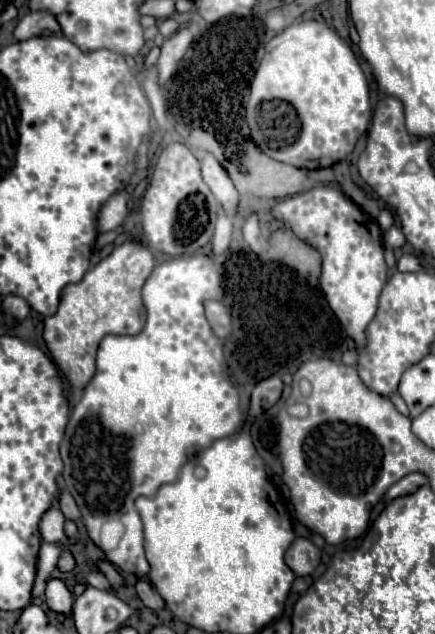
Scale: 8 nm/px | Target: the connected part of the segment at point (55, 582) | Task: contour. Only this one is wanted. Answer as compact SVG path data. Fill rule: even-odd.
M48 577L46 579L44 603L48 605L48 609L52 609L56 613L70 613L72 603L74 603L74 595L68 591L68 587L64 585L62 579Z

